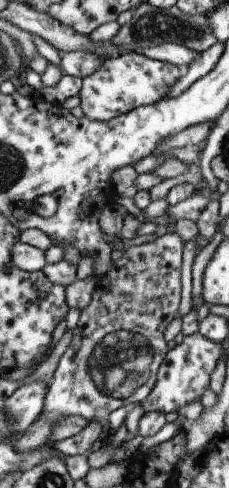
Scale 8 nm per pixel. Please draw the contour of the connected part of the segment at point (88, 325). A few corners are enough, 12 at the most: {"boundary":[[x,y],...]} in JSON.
{"boundary":[[182,241],[95,281],[16,452],[140,404],[178,315]]}

